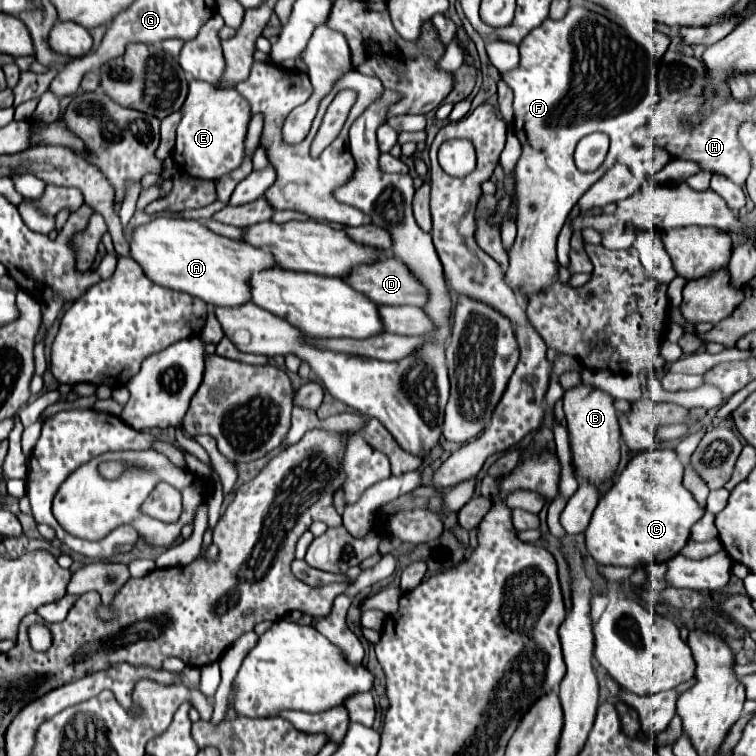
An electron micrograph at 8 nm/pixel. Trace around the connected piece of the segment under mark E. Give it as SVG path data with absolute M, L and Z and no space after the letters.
M192 81L190 93L180 109L182 119L176 131L176 147L172 151L174 163L196 179L216 181L234 171L244 161L244 141L252 119L250 103L234 89L212 89L204 81Z

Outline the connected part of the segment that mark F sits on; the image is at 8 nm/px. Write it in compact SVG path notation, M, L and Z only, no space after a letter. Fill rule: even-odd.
M570 7L568 13L560 21L546 19L538 29L528 33L520 43L518 67L502 73L502 81L514 91L512 131L522 143L522 155L514 167L518 235L516 235L514 245L508 249L510 267L508 267L506 279L510 281L510 287L514 289L514 293L526 297L528 301L534 295L548 291L558 279L556 239L572 207L616 163L616 157L622 149L622 143L618 141L624 135L628 135L632 129L644 125L650 119L654 107L644 103L644 97L648 95L648 89L652 83L652 67L654 67L654 61L648 55L648 51L640 43L636 43L626 33L626 29L622 29L618 23L610 21L604 15L588 11L586 7ZM594 131L606 133L612 145L600 169L596 169L594 173L580 173L574 165L572 155L574 155L576 143L584 135L594 133Z

